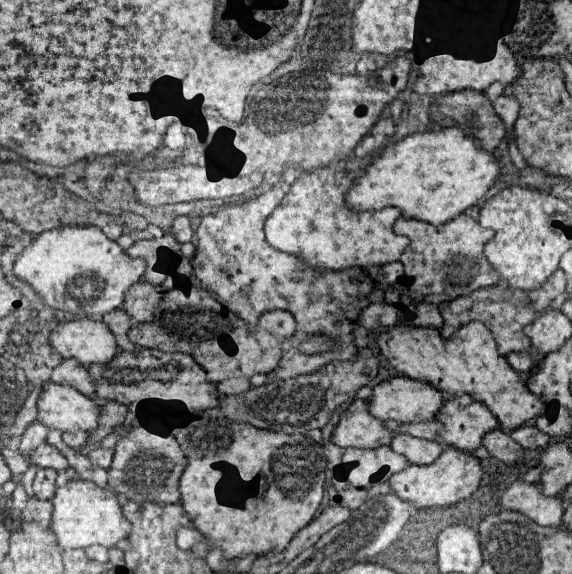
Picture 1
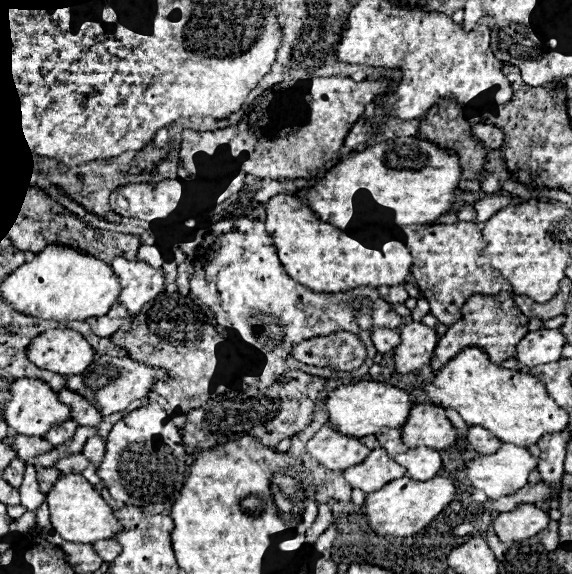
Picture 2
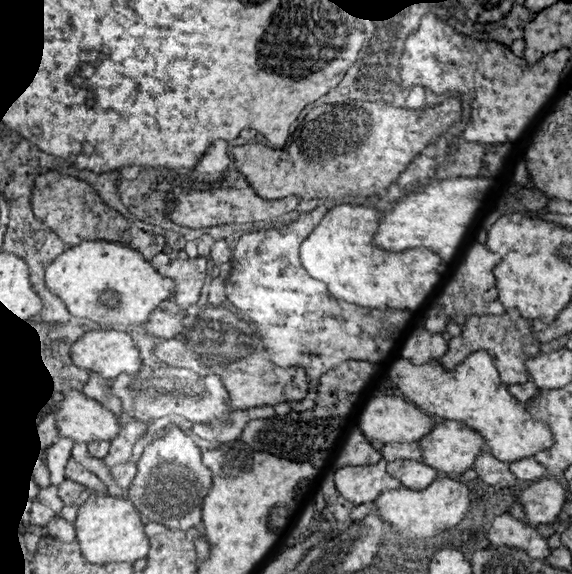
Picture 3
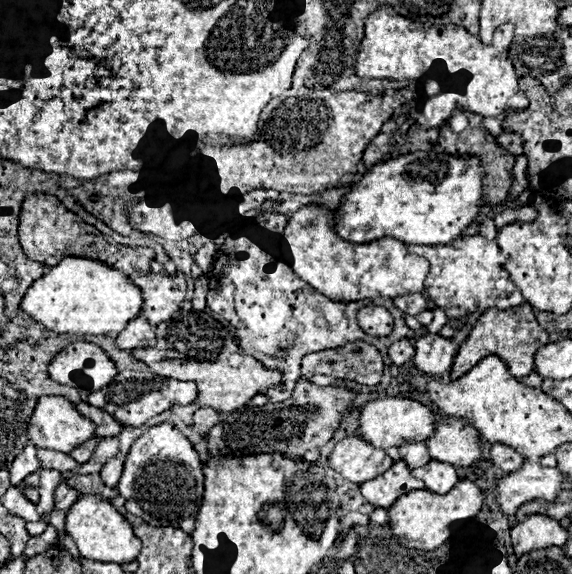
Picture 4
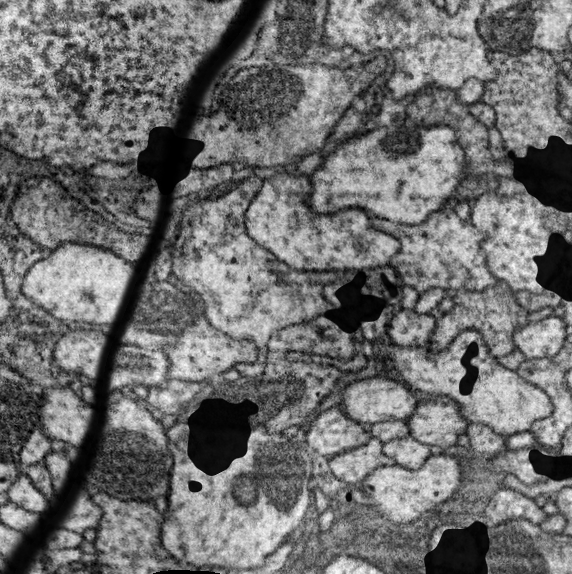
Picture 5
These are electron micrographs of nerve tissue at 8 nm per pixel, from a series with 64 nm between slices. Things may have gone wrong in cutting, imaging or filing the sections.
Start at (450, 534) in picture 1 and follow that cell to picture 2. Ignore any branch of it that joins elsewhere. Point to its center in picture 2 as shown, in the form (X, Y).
(475, 560)

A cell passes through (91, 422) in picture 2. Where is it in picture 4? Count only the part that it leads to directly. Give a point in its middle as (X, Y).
(105, 428)

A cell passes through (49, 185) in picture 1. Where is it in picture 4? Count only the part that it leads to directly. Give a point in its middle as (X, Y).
(48, 233)

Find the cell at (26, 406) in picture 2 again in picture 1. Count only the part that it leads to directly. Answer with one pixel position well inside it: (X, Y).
(64, 410)

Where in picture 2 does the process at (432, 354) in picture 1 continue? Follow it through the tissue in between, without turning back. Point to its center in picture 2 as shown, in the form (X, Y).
(514, 407)

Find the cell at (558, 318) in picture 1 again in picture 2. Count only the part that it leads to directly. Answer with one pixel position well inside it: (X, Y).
(538, 348)

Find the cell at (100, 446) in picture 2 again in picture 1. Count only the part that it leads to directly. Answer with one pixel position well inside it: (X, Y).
(101, 457)

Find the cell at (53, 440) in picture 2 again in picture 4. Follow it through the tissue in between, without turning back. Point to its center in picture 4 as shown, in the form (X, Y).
(83, 454)

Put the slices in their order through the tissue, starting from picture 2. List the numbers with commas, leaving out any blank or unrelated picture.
2, 4, 5, 3, 1

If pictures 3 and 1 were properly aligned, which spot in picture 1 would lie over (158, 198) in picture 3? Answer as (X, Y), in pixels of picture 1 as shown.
(117, 185)

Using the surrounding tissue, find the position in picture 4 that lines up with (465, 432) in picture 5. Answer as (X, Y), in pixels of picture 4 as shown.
(491, 451)

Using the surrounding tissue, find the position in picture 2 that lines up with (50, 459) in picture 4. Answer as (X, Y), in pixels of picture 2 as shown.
(33, 441)

